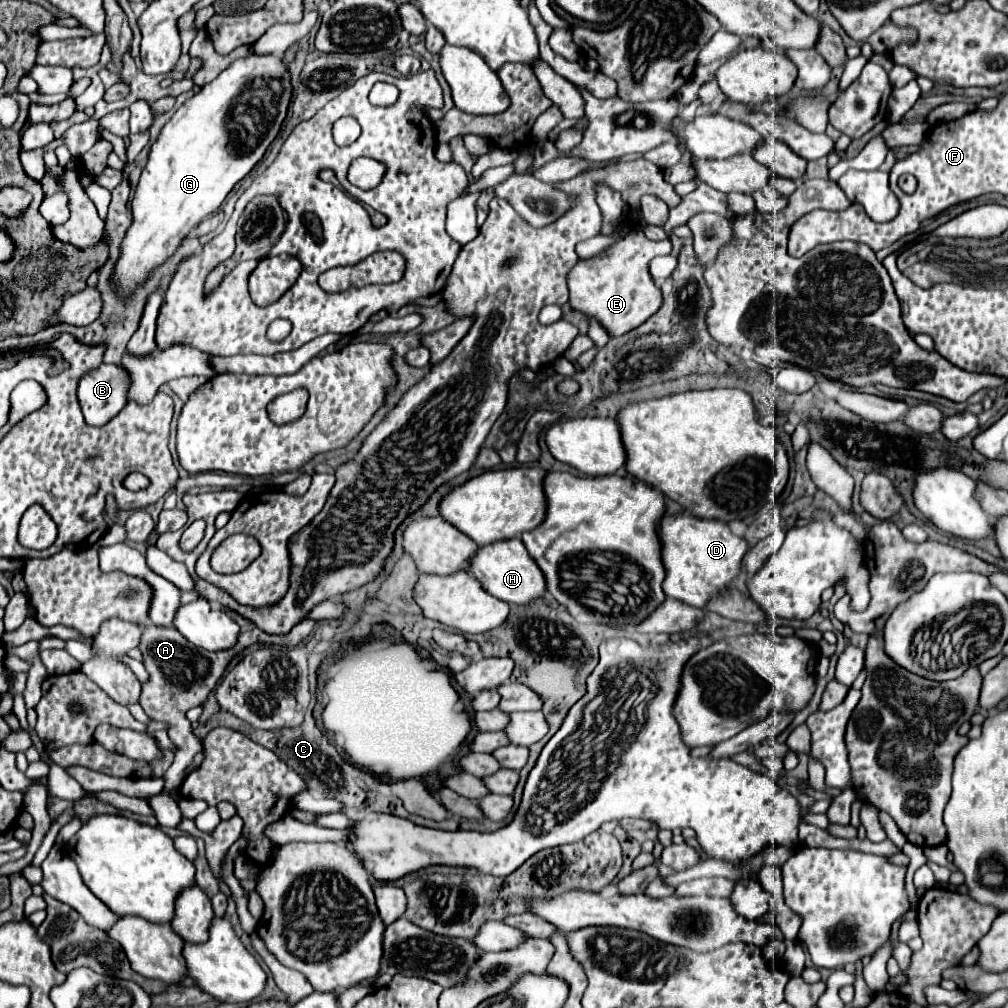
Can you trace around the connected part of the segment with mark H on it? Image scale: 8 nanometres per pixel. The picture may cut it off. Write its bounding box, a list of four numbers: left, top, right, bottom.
[467,537,545,605]

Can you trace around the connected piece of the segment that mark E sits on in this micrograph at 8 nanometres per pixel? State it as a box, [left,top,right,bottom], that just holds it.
[567,231,671,335]

